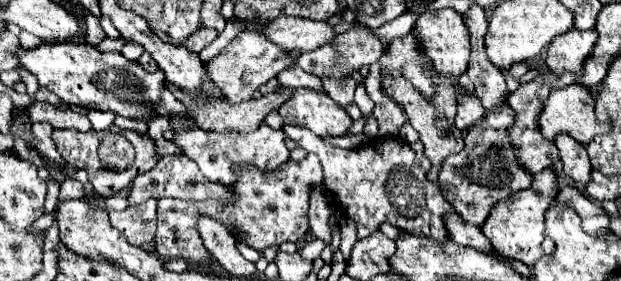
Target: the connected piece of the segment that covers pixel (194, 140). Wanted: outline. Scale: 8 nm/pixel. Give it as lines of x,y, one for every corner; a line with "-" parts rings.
260,123
260,127
250,133
238,133
238,131
216,133
216,131
192,129
184,135
176,135
174,143
180,145
184,149
184,153
198,163
198,167
206,179
212,179
214,183
232,185
238,177
238,173
232,169
234,163
240,163
240,161
252,163
252,165
260,167
262,171
270,171
270,169
278,167
280,163
284,163
290,157
290,151
288,151
284,139
286,139
286,135
280,129
272,129
266,123

